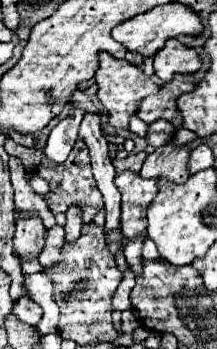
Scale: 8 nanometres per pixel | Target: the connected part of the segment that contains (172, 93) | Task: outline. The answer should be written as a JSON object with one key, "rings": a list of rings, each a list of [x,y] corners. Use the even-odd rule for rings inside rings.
{"rings":[[[175,75],[175,79],[171,79],[171,83],[161,85],[161,89],[155,95],[149,95],[147,99],[143,99],[143,103],[139,105],[139,111],[135,113],[141,121],[145,123],[153,123],[157,119],[167,119],[173,125],[181,123],[179,111],[177,111],[177,97],[185,91],[193,89],[193,81],[183,77],[183,75]]]}

